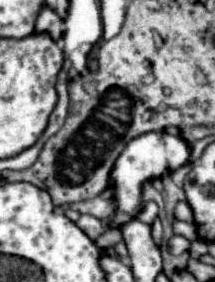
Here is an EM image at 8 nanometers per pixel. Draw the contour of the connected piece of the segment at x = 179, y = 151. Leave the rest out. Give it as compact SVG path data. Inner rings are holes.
M165 131L159 133L143 133L127 143L125 151L115 161L115 167L111 171L113 187L115 187L115 201L117 201L117 213L113 215L113 225L121 227L123 223L131 221L139 209L141 209L141 185L147 179L161 177L165 173L171 173L179 167L183 167L189 161L189 145L181 135L171 135Z

